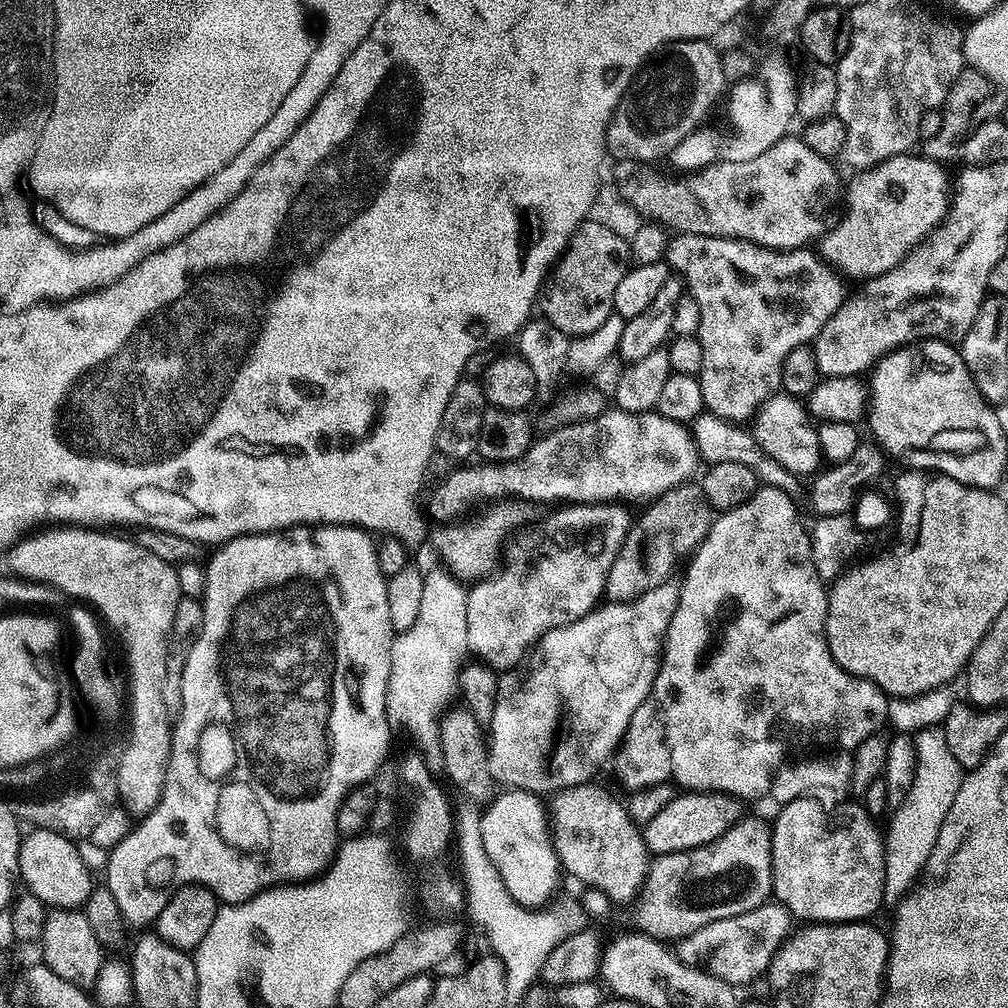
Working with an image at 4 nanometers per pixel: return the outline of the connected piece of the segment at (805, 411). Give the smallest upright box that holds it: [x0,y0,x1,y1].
[750,394,822,478]

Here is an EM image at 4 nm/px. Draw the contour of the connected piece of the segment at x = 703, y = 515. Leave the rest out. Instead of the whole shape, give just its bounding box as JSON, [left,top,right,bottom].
[604,482,714,604]

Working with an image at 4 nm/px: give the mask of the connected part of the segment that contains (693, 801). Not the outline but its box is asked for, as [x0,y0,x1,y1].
[642,792,741,856]

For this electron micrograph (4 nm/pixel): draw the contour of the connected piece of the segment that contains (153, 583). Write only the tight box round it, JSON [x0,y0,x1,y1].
[6,526,180,818]

